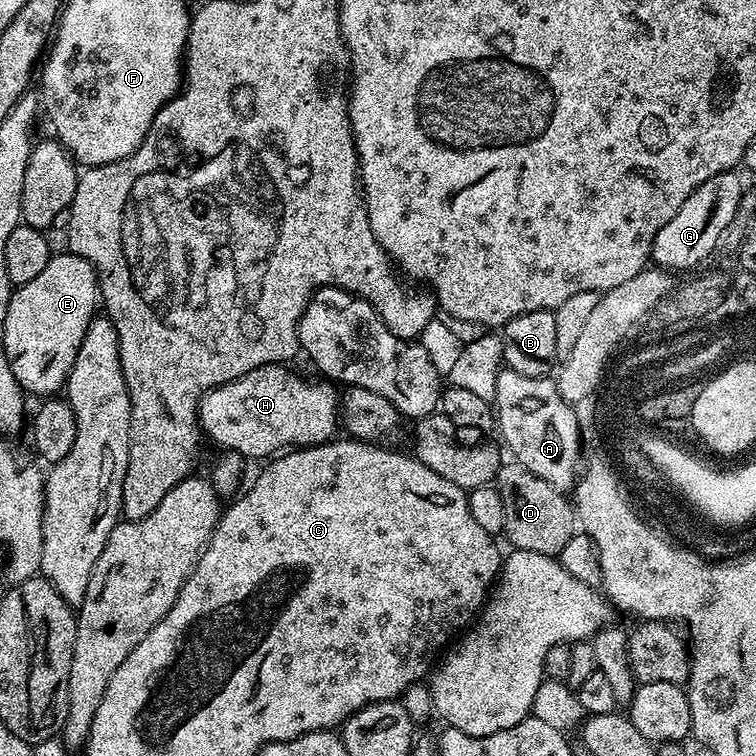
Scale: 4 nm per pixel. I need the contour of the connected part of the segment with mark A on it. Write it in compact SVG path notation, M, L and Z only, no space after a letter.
M504 366L498 374L494 401L494 424L500 427L503 447L512 451L511 459L526 466L530 474L538 474L559 492L573 491L581 471L582 436L577 409L567 404L558 390L556 380L548 376L527 376L518 370Z

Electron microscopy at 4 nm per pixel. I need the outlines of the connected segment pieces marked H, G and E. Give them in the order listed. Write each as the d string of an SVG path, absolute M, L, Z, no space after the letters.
M283 363L278 364L263 364L260 368L254 369L250 374L246 374L242 378L238 378L234 382L226 382L222 386L217 388L210 388L204 393L204 397L200 400L200 411L198 413L200 418L200 426L205 437L208 436L216 444L221 444L221 449L237 452L238 455L245 458L251 458L251 456L264 456L263 458L272 458L277 454L283 453L289 446L311 446L314 444L326 444L329 440L333 439L338 432L338 413L342 408L342 400L336 392L331 383L320 382L324 384L315 384L312 380L303 380L300 376L295 376L292 372L287 372Z
M739 171L723 172L714 174L698 190L682 202L682 210L658 230L658 234L652 243L652 254L650 257L653 265L665 270L672 268L692 268L703 260L712 256L712 251L720 244L720 239L728 232L728 227L736 220L740 212L740 203L744 200L744 184L740 181Z
M67 250L57 251L50 262L30 282L19 285L10 298L10 306L6 310L6 326L2 329L2 347L6 350L6 358L12 361L14 378L25 393L32 392L39 398L48 398L65 387L68 375L74 366L74 358L86 338L86 330L93 316L98 312L98 277L96 269L86 258L75 256Z

